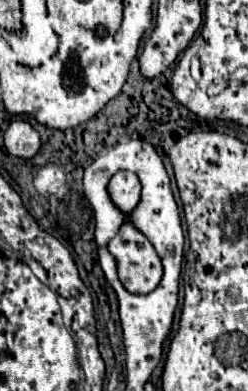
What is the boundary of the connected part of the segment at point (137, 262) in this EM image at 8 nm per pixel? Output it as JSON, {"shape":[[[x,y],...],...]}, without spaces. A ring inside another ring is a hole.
{"shape":[[[125,223],[107,245],[115,255],[123,287],[131,293],[151,293],[163,275],[163,265],[151,241],[131,223]]]}

